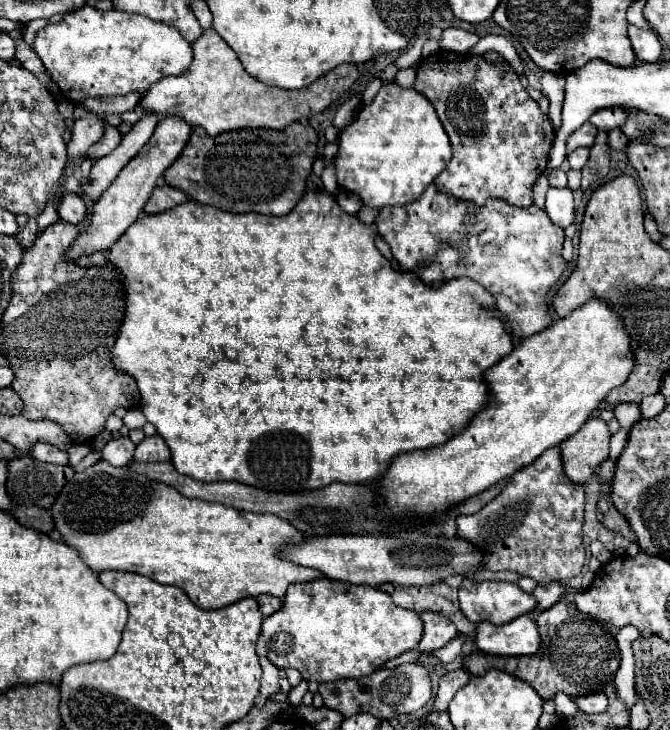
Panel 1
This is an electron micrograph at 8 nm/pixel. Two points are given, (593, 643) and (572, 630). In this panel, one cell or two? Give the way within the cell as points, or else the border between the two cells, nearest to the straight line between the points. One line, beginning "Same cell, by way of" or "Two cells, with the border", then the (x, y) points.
Same cell, by way of (581, 641)

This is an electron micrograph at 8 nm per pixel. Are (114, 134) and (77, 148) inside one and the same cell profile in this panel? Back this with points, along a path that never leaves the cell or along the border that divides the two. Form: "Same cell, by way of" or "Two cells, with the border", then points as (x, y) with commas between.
Two cells, with the border (85, 158), (86, 153), (92, 148), (92, 145), (95, 145), (104, 136), (105, 122)

